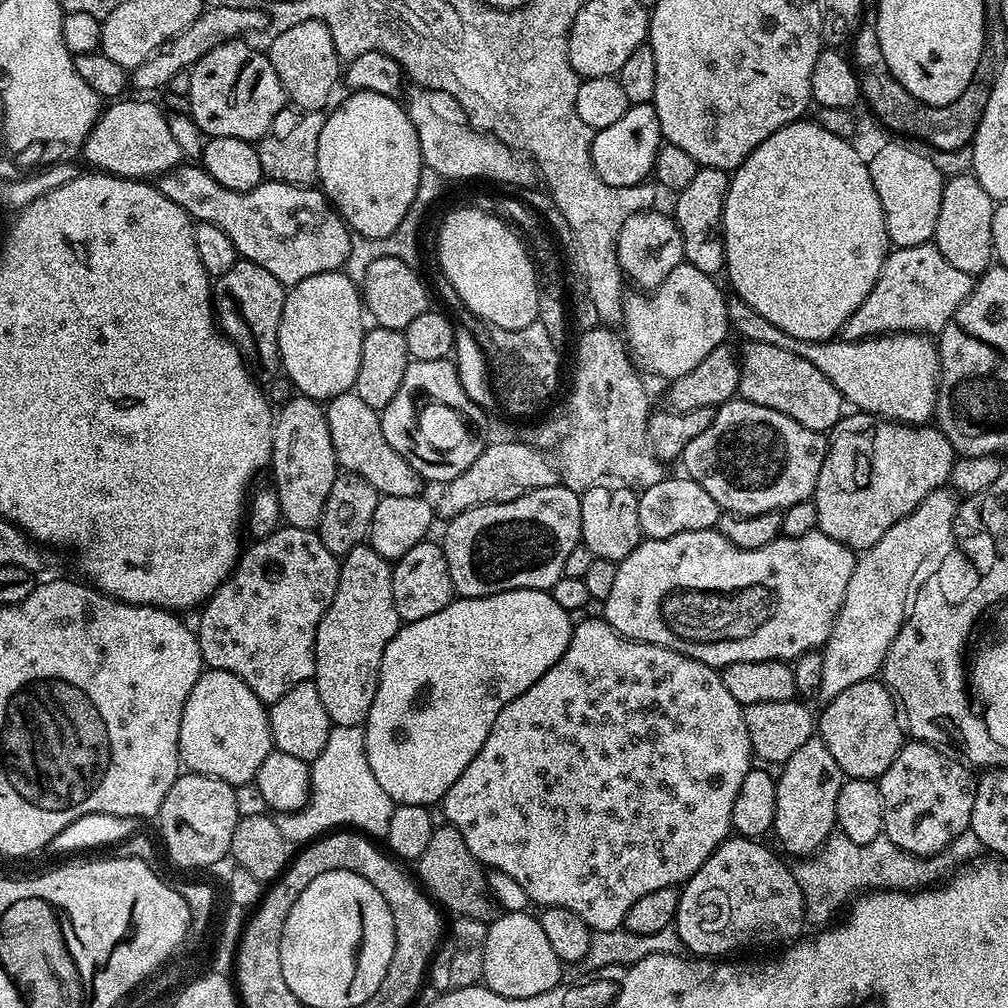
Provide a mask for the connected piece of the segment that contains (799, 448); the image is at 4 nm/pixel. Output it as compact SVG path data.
M733 398L716 409L714 422L686 446L682 465L687 479L698 482L725 513L757 516L813 499L827 453L825 433L806 430L778 410Z

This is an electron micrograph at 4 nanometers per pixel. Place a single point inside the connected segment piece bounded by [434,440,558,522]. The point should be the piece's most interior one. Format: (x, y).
(503, 467)

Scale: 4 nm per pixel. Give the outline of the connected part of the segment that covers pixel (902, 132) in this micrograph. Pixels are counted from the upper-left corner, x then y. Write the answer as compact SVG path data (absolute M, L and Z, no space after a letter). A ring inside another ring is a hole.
M853 36L850 50L850 59L856 70L856 80L860 84L863 103L868 103L867 111L873 114L889 133L897 132L900 135L897 137L907 138L909 141L916 140L912 142L928 144L938 150L958 150L971 145L976 136L976 127L980 125L980 119L986 110L990 91L987 83L974 82L957 100L946 106L930 106L914 98L914 94L910 94L910 90L906 90L906 86L902 86L902 82L894 78L890 66L886 66L886 58L882 58L882 46L860 44L859 38Z

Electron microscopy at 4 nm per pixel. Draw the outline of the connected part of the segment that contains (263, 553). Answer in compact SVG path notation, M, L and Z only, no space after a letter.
M280 526L271 536L256 538L251 542L253 544L249 548L247 545L241 551L232 575L220 585L215 594L203 605L202 611L199 613L201 616L198 639L200 641L200 653L209 669L226 670L230 674L242 678L246 682L246 686L250 686L250 690L254 690L256 697L264 701L265 705L270 706L275 700L282 698L282 694L286 694L286 690L294 690L294 686L312 680L316 675L316 631L318 630L318 622L322 622L326 610L334 602L334 594L340 585L341 561L333 552L326 550L326 546L320 540L319 531L311 528Z

